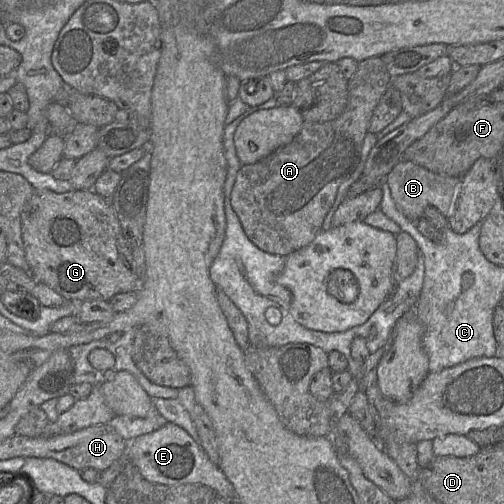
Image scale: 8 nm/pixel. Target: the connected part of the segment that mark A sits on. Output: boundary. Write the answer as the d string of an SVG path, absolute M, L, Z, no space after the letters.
M380 57L358 62L356 72L348 80L346 107L337 118L324 123L303 122L299 133L289 144L261 161L239 169L230 193L230 204L246 236L260 250L286 257L314 240L335 201L339 186L343 182L352 185L362 175L365 164L361 160L363 140L373 111L390 87L392 78Z

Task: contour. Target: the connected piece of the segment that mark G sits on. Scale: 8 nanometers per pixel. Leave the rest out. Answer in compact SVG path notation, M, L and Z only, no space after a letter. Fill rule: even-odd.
M35 190L22 214L22 239L29 274L36 283L43 283L67 300L104 300L119 293L136 292L141 280L132 271L133 248L121 229L117 215L109 199L93 190L73 190L55 193L50 190Z

